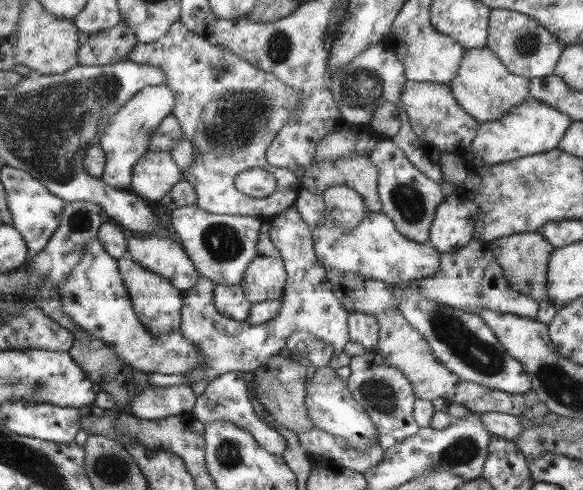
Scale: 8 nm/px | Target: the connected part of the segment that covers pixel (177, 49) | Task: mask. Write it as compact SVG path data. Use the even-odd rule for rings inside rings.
M181 22L174 23L168 34L154 43L138 43L126 60L160 68L166 78L166 86L174 94L175 104L171 114L180 124L183 139L194 144L193 162L181 169L181 179L194 186L197 195L195 203L200 209L213 214L252 216L259 219L272 219L290 207L302 189L299 179L286 168L279 168L267 162L265 156L276 134L299 111L298 95L286 83L282 83L272 73L266 73L240 59L230 51L221 49L207 41L204 35L186 28ZM250 168L264 168L277 181L275 192L268 197L253 198L244 195L235 187L235 177Z

